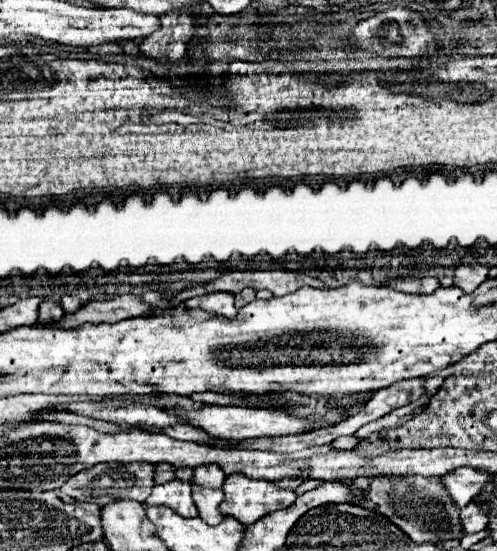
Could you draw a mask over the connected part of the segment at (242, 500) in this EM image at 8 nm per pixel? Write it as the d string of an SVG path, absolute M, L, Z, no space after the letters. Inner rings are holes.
M232 474L222 486L226 498L220 506L224 516L232 516L244 526L254 524L262 516L288 508L294 504L296 494L292 490L282 490L266 480L252 480L242 474Z

